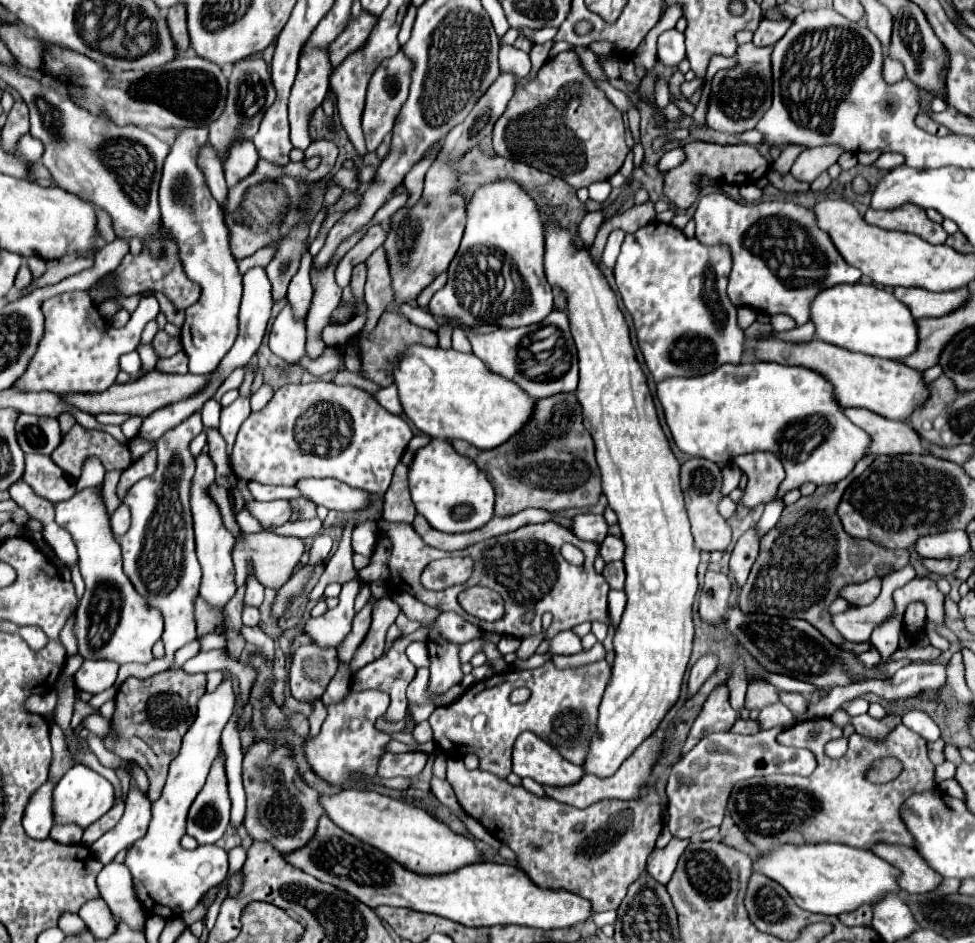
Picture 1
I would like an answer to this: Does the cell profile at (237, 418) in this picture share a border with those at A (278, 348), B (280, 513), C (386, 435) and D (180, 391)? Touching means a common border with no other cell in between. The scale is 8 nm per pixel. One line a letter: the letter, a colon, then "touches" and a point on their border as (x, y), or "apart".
A: apart
B: apart
C: touches (238, 431)
D: apart

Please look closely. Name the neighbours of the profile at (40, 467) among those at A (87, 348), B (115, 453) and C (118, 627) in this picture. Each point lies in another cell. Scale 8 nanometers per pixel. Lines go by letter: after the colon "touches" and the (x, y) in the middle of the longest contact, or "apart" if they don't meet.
A: apart
B: touches (61, 468)
C: touches (66, 499)

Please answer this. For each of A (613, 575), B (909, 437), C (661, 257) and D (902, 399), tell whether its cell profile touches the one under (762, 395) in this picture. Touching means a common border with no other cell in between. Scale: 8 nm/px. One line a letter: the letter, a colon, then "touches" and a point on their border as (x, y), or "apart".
A: apart
B: touches (860, 428)
C: touches (700, 374)
D: touches (808, 368)

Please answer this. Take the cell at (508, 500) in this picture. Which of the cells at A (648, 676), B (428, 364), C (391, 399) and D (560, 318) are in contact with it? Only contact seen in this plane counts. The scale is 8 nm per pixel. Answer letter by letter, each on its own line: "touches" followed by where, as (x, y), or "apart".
A: touches (592, 440)
B: touches (504, 441)
C: apart
D: touches (555, 394)

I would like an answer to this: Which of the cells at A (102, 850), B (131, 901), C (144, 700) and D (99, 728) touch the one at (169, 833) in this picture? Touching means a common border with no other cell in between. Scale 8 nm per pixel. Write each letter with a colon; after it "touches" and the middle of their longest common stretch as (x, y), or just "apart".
A: touches (147, 828)
B: touches (134, 889)
C: touches (180, 747)
D: apart

